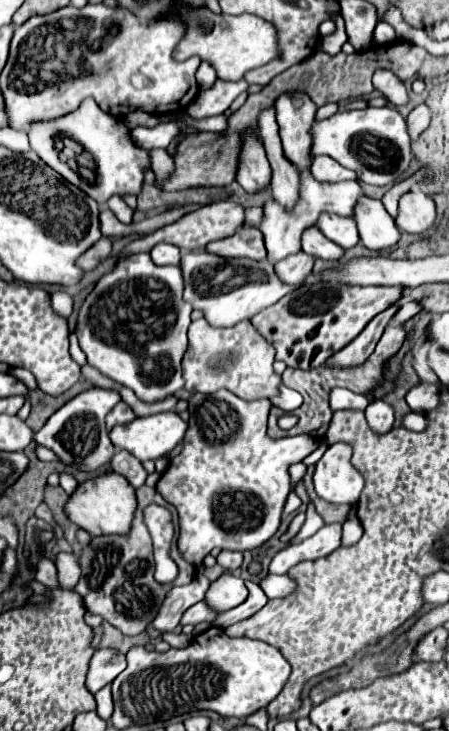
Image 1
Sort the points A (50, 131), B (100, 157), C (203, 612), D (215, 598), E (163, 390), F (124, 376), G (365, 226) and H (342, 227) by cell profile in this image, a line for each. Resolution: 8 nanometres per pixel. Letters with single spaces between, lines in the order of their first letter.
A B
C
D
E F
G
H

